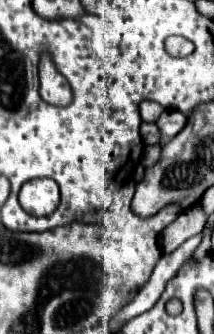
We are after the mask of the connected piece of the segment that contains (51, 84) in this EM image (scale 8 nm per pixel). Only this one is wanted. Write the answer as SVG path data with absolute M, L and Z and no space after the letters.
M52 60L40 62L40 94L46 102L56 106L68 106L72 102L72 90L68 80L54 68Z

